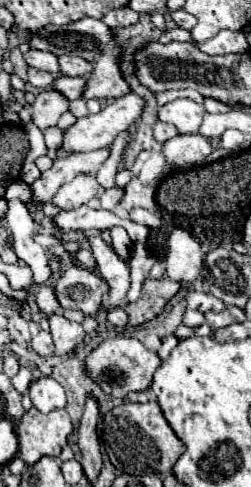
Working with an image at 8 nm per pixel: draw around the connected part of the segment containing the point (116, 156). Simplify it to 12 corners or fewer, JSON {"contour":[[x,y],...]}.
{"contour":[[121,132],[111,146],[111,156],[97,172],[103,188],[115,186],[127,132]]}

